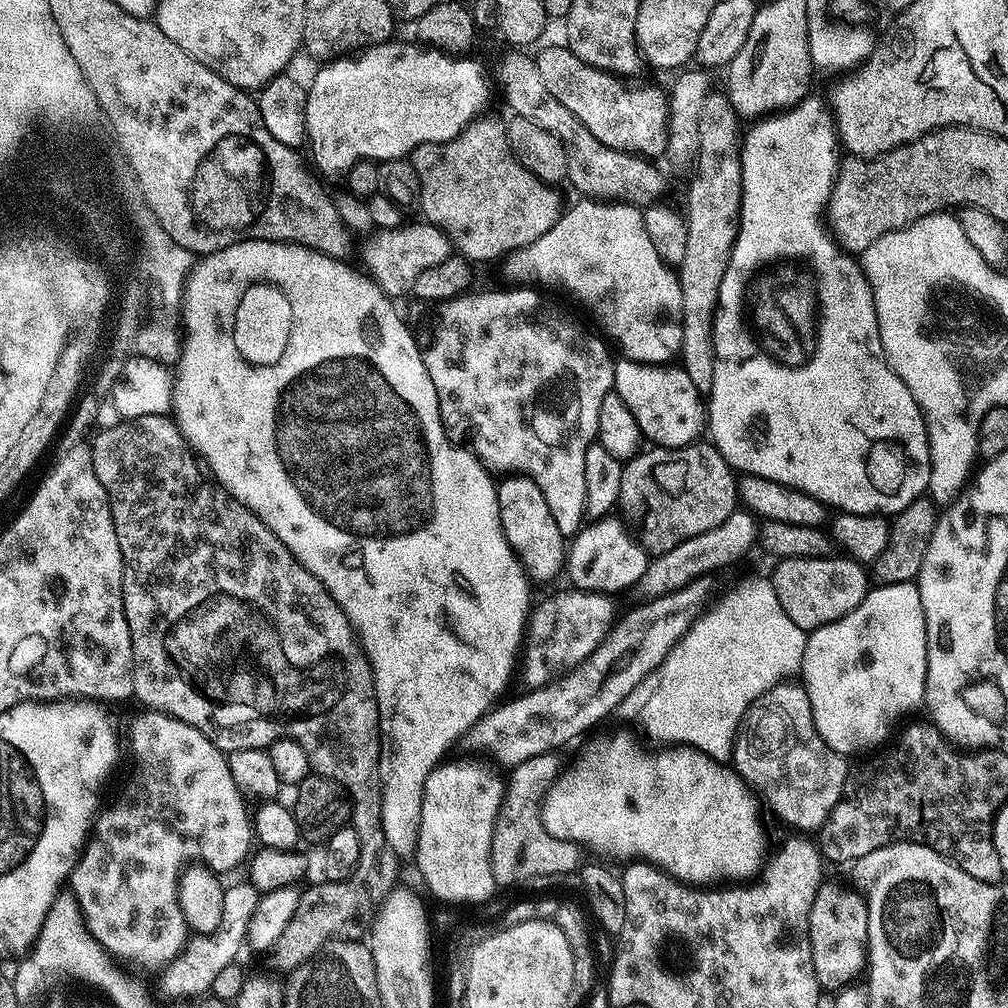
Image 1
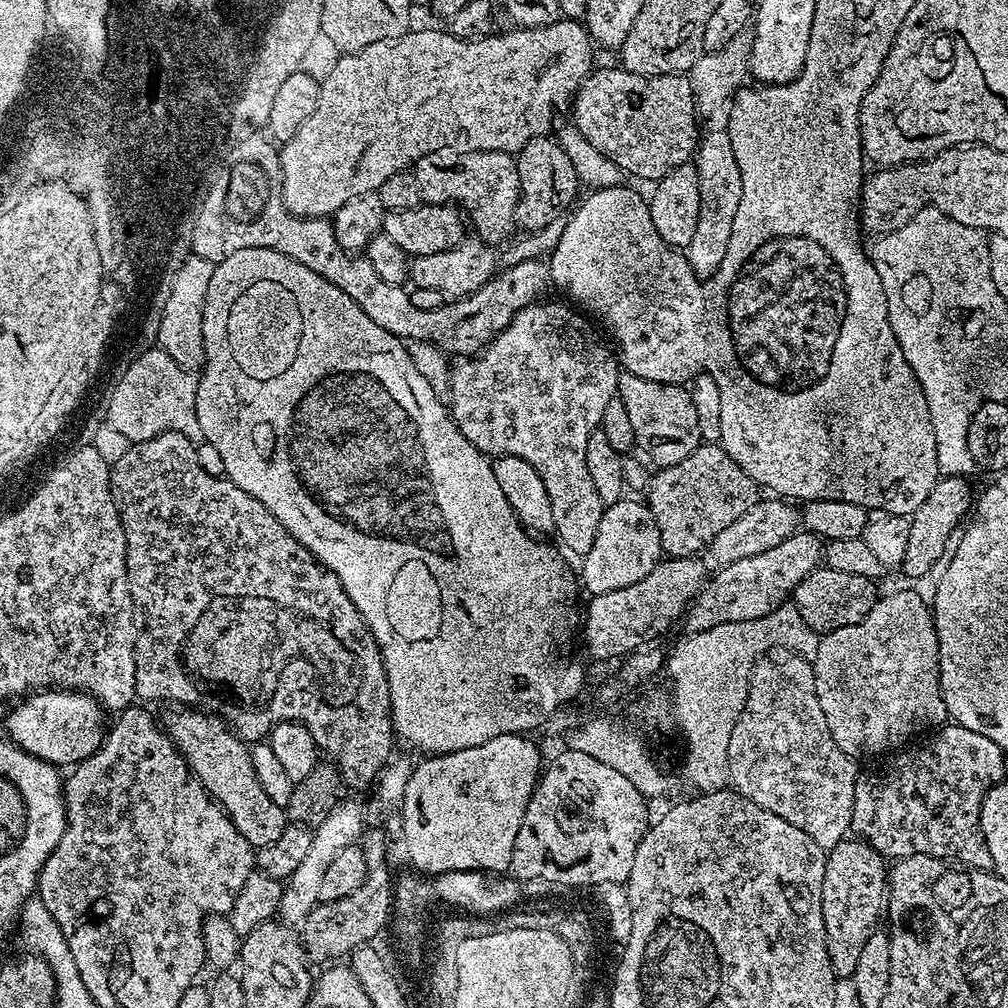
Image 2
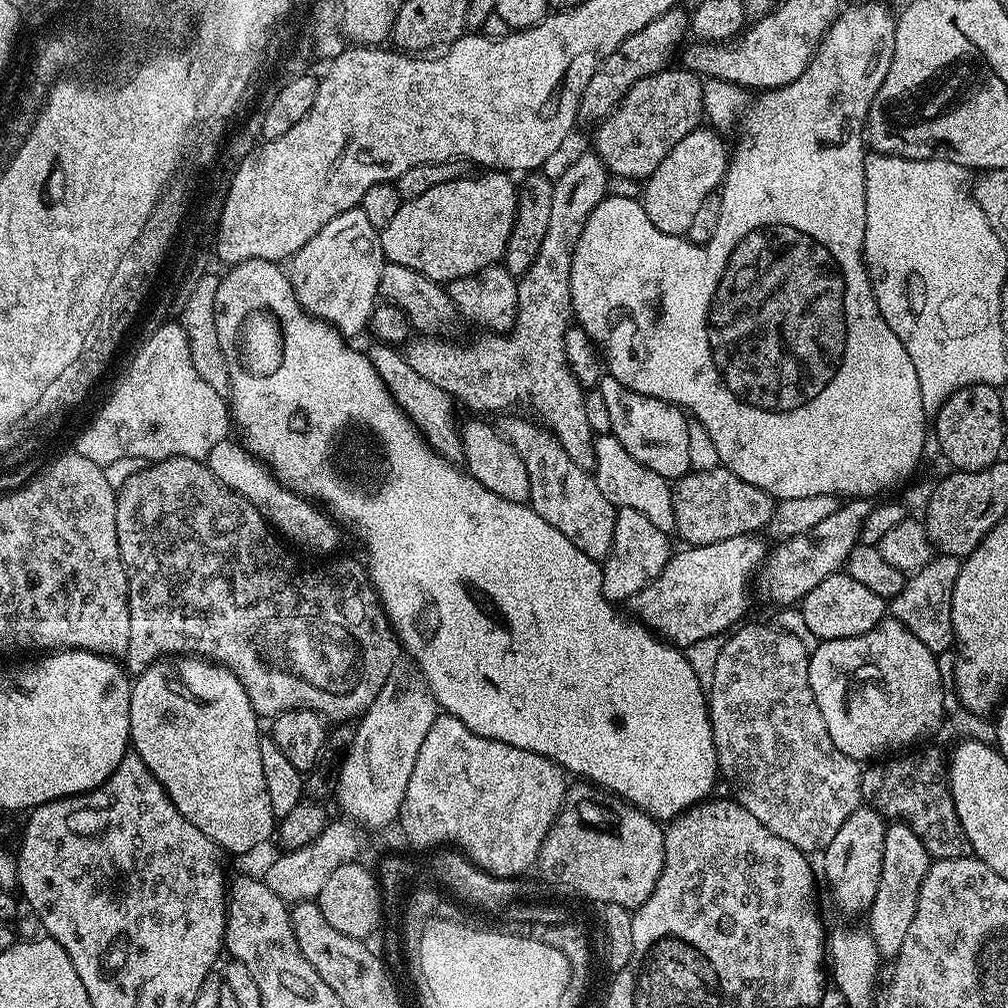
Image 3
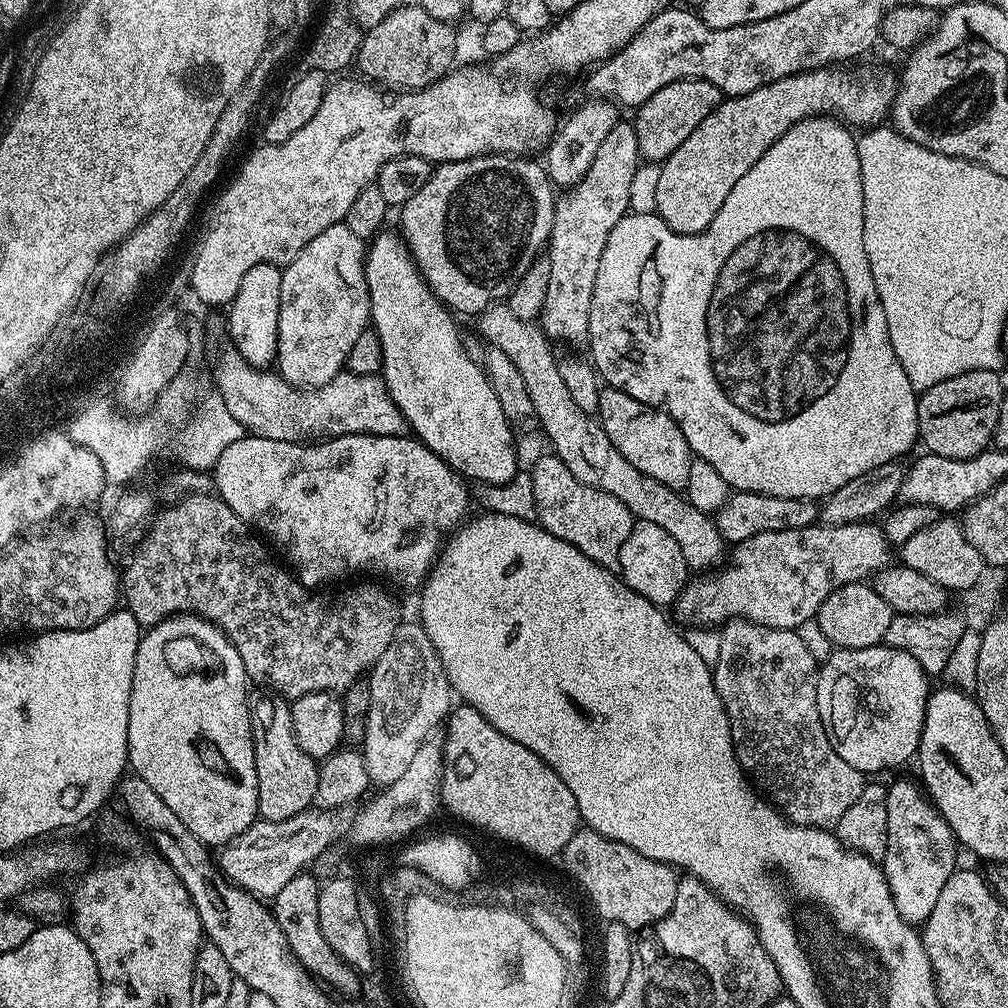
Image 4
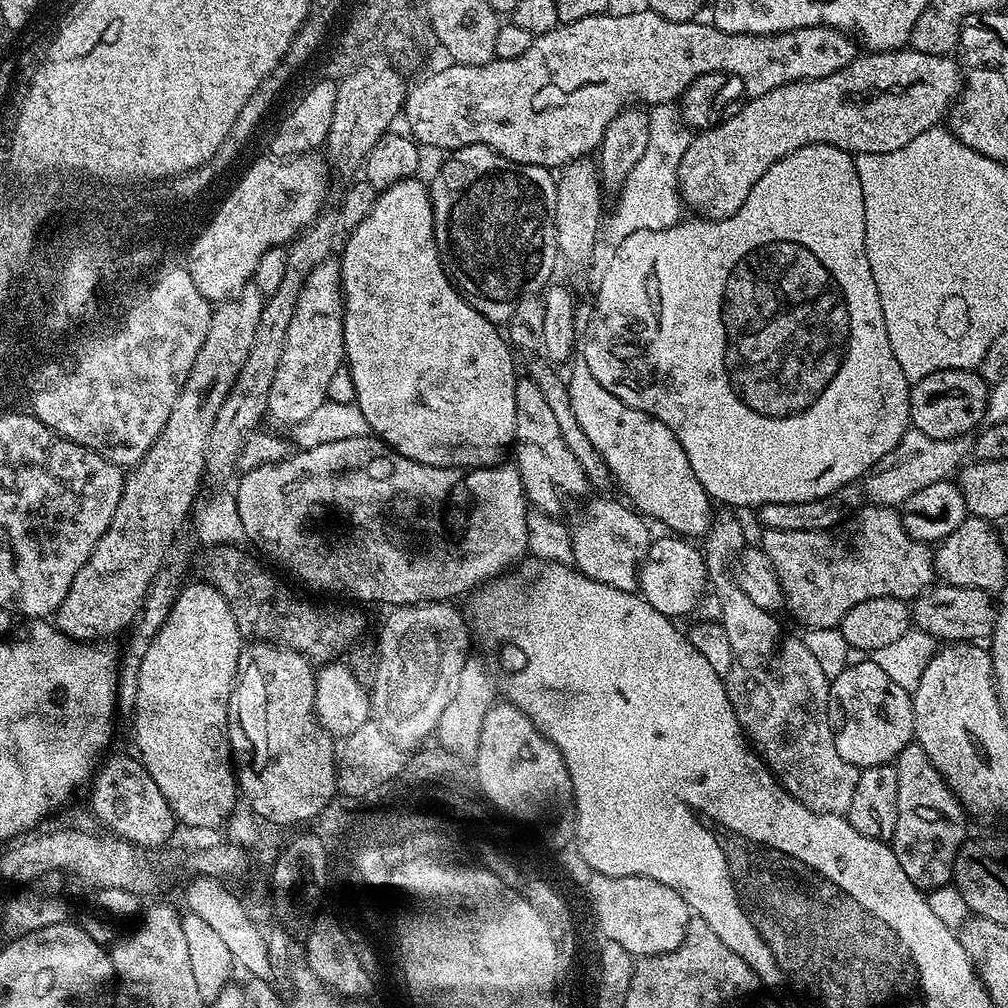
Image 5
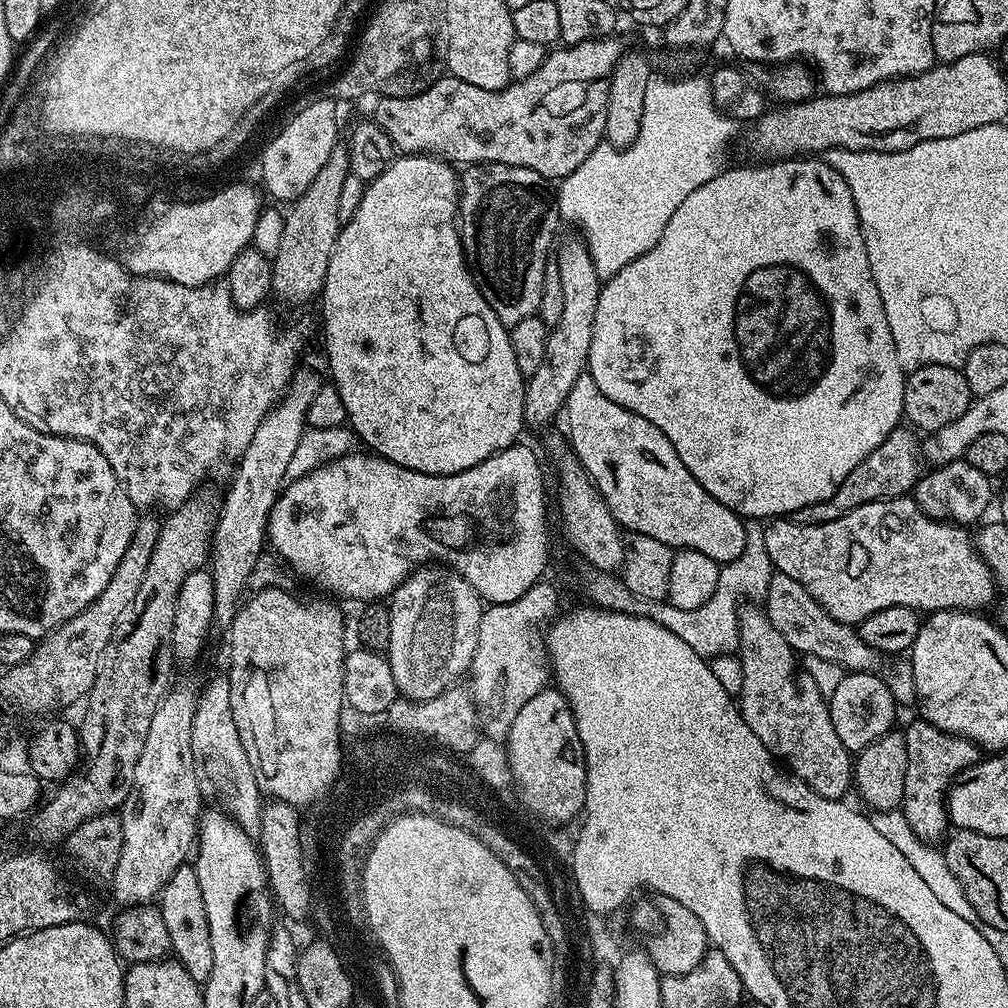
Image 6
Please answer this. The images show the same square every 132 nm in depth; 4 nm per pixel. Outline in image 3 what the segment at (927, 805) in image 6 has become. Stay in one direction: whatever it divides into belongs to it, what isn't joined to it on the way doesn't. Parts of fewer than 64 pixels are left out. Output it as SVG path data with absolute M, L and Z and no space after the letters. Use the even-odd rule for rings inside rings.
M892 822L886 827L886 850L882 854L882 878L878 878L878 894L866 913L866 931L872 935L881 957L895 958L902 950L902 941L910 931L910 922L918 906L918 890L922 890L922 878L926 878L930 857L922 838L903 822Z

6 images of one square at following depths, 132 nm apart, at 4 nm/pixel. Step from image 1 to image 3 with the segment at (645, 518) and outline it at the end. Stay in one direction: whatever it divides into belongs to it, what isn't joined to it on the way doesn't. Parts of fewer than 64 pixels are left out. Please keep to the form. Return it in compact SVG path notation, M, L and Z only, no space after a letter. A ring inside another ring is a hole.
M723 466L706 472L689 471L688 475L681 476L675 481L672 501L676 519L675 535L681 536L684 539L683 543L688 546L706 546L710 542L726 542L726 538L738 538L759 533L767 529L777 505L773 496L758 490L758 486L750 486L750 482L742 482L742 478L738 478Z

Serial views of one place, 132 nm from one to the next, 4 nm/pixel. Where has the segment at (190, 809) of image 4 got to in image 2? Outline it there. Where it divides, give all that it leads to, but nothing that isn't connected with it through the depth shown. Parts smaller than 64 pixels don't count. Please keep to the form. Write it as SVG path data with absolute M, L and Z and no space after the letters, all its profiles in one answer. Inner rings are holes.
M185 707L172 711L176 712L169 714L166 731L192 772L204 783L204 789L227 812L242 838L246 838L253 849L270 846L270 842L275 842L286 827L286 812L281 805L274 803L266 790L262 790L258 774L254 772L249 745L219 715Z

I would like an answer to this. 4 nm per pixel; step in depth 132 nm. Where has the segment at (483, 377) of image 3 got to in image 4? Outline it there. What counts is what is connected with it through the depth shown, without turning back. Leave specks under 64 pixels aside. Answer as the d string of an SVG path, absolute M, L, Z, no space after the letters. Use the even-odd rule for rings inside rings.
M627 122L618 123L614 130L610 130L610 134L606 134L584 177L557 199L552 233L546 249L546 258L550 262L550 287L546 289L546 302L542 302L538 317L538 323L549 341L561 340L564 344L580 345L587 341L590 330L590 298L594 298L594 278L598 278L598 262L602 262L602 250L606 250L606 238L610 238L610 230L618 226L623 216L629 215L630 182L634 182L634 174L641 163L635 127Z

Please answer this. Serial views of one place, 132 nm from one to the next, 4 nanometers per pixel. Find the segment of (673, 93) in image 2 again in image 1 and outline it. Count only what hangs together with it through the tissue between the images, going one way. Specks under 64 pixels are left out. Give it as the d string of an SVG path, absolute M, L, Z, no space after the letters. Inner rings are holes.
M563 43L548 44L534 56L544 75L546 90L558 98L598 142L614 150L645 158L663 157L668 147L668 97L665 89L627 88L625 81L611 72L582 62Z

